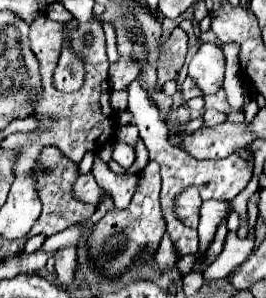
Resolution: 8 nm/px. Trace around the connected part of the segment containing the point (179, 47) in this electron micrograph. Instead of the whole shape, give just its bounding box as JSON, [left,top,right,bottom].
[157,28,189,82]

